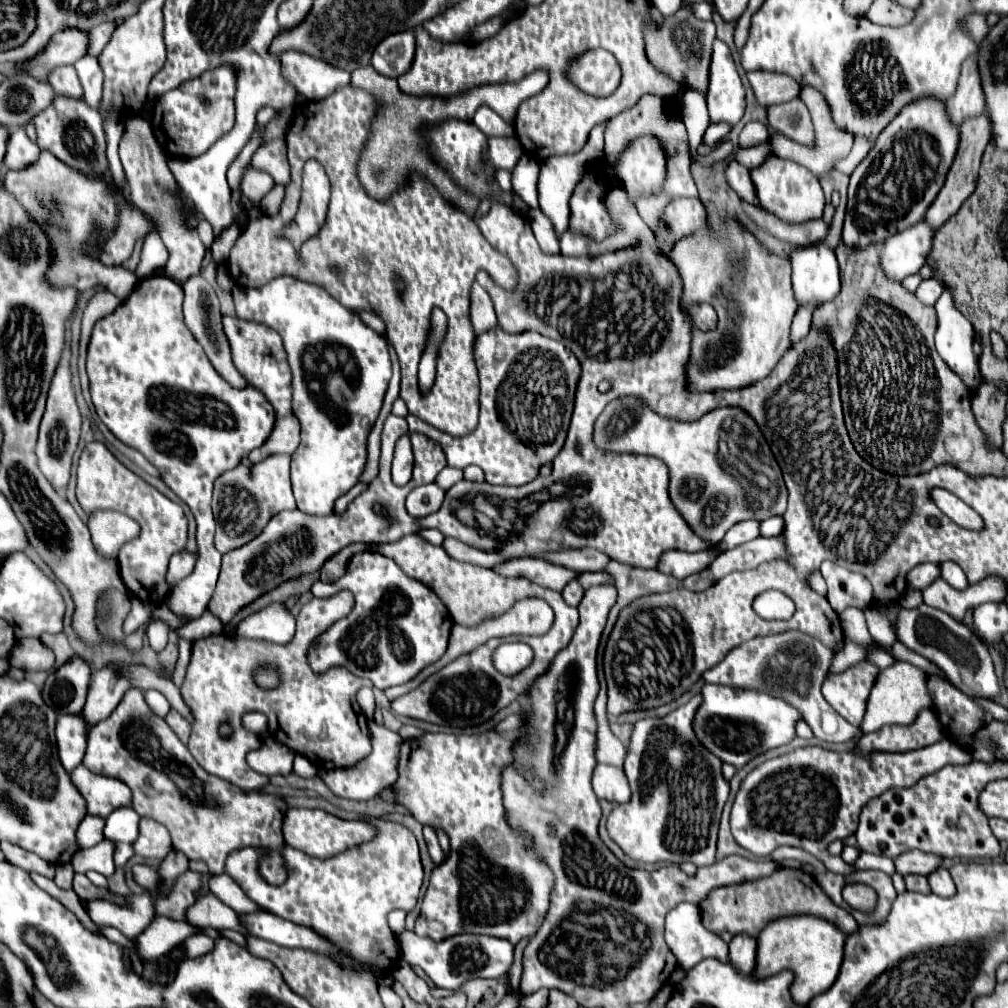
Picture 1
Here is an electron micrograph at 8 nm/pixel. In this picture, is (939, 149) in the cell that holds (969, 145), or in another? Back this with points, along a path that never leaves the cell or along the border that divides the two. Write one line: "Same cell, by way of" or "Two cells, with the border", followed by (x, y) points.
Two cells, with the border (924, 220), (928, 208), (936, 199), (938, 192), (943, 188), (946, 176), (954, 161), (959, 144), (957, 126)

